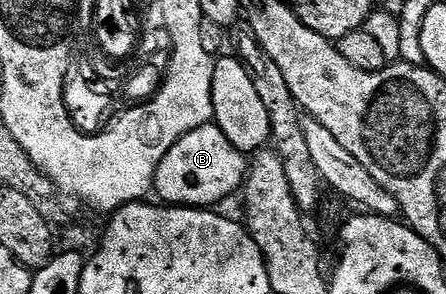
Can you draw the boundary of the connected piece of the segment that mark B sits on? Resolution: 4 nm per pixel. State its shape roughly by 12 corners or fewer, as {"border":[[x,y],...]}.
{"border":[[216,123],[163,155],[162,202],[217,207],[240,190],[247,157]]}

